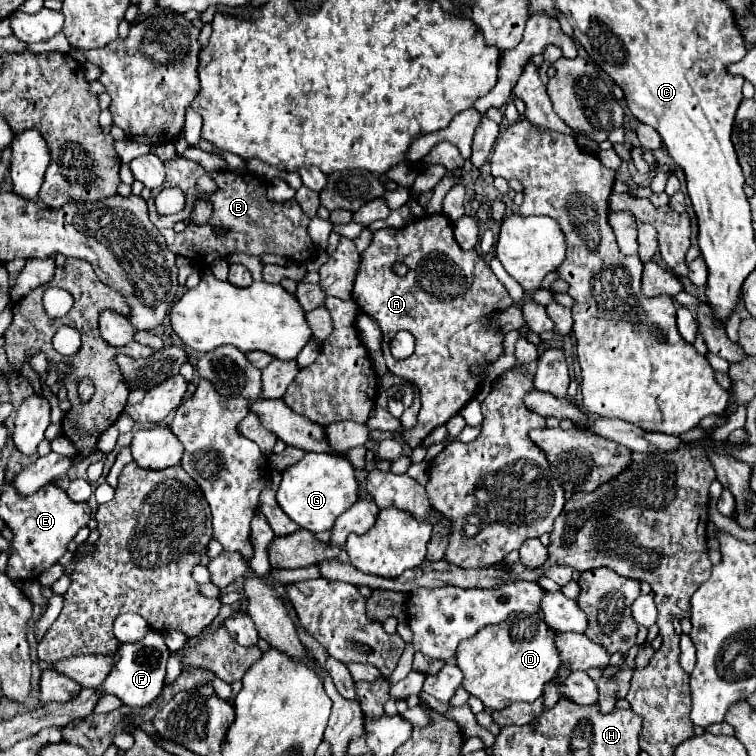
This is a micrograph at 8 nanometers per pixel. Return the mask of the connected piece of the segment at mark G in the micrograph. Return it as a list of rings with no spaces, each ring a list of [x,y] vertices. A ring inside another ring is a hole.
[[[306,454],[300,462],[288,466],[282,472],[280,488],[276,490],[276,500],[290,520],[300,528],[310,532],[330,530],[334,520],[348,510],[358,498],[358,482],[354,476],[354,466],[346,456],[336,454]]]

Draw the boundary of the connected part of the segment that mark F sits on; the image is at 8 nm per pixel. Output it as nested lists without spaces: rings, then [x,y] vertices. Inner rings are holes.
[[[150,630],[142,640],[132,642],[132,644],[120,644],[118,650],[118,660],[112,664],[110,674],[106,676],[106,680],[96,688],[102,694],[112,694],[118,700],[122,700],[122,704],[126,706],[148,706],[150,702],[154,702],[162,688],[164,688],[164,676],[166,676],[166,662],[168,662],[170,650],[164,644],[164,638],[160,632]]]

